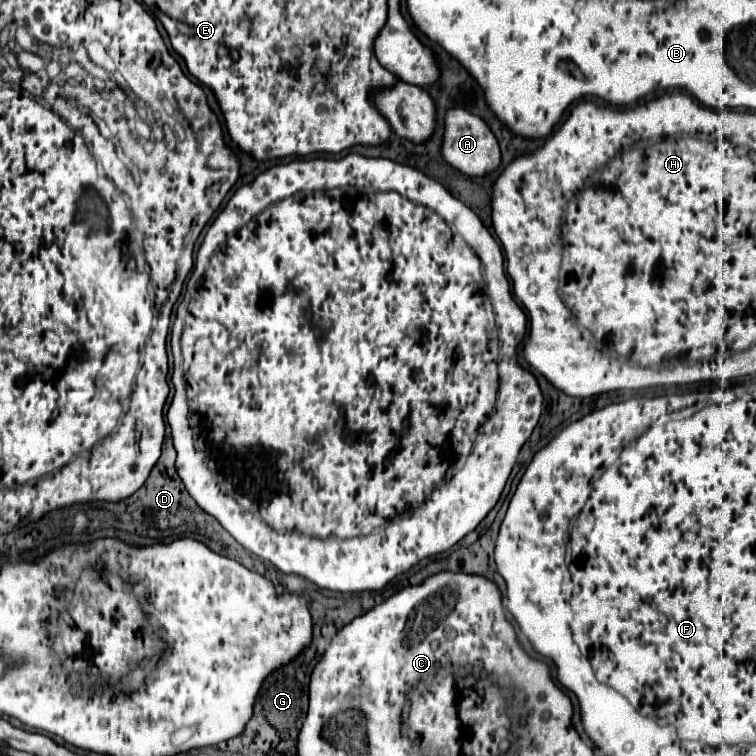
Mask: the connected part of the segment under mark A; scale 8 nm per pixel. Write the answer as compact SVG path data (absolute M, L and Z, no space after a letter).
M453 108L445 116L445 140L441 154L453 168L467 176L485 176L495 170L501 162L499 144L489 126L479 116L473 116L461 108Z

